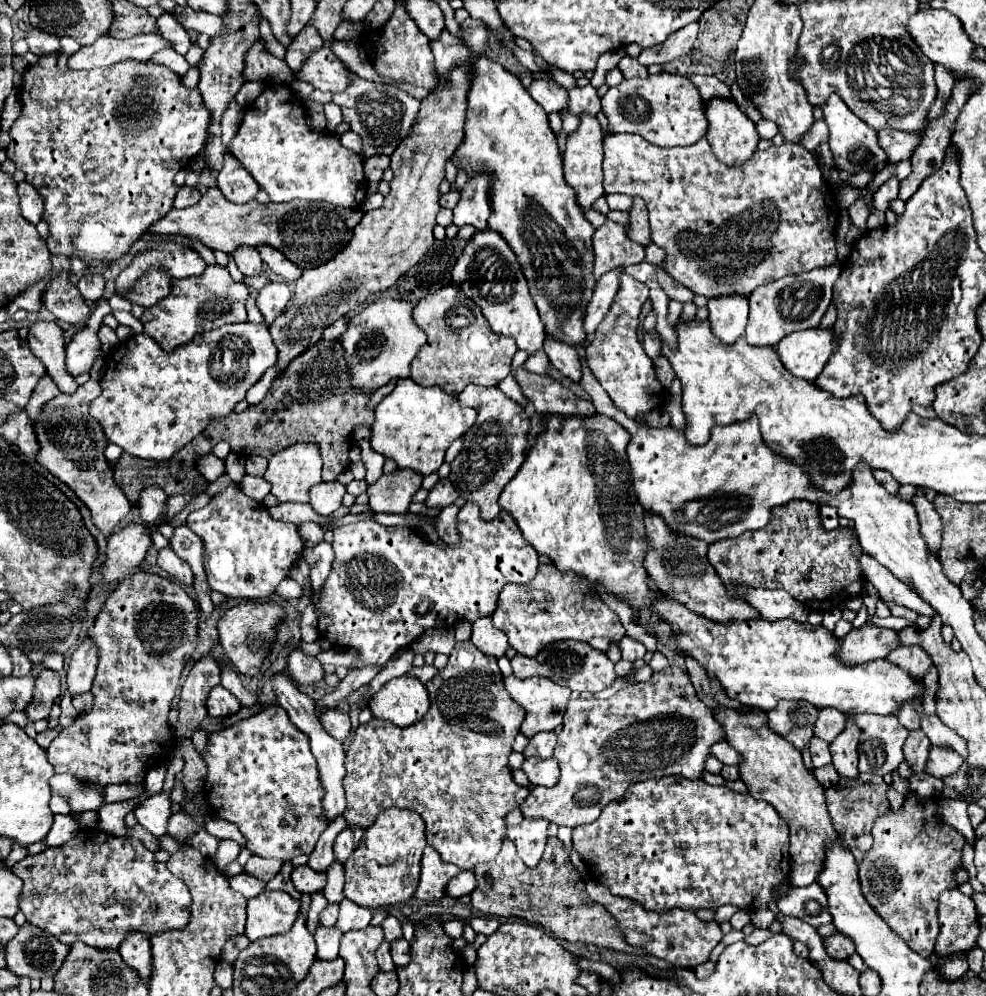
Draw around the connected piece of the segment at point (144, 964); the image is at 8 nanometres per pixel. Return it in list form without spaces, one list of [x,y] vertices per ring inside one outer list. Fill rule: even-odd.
[[[129,932],[119,946],[119,954],[129,966],[133,966],[141,974],[143,980],[149,978],[151,948],[149,948],[149,938],[145,938],[143,932]]]

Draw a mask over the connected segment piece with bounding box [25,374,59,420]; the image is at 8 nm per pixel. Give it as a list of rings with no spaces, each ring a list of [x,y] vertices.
[[[49,374],[41,376],[41,380],[37,382],[37,388],[33,390],[31,400],[29,400],[27,406],[25,406],[25,410],[27,410],[29,416],[31,416],[31,420],[35,420],[35,416],[37,416],[37,412],[39,412],[41,404],[49,402],[49,400],[51,400],[53,396],[57,396],[57,394],[59,394],[59,388],[57,388],[55,380],[53,380]]]

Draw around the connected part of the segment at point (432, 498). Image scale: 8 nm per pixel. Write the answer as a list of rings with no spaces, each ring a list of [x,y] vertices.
[[[441,478],[435,484],[435,488],[429,492],[429,496],[425,500],[425,506],[427,508],[445,508],[445,506],[451,506],[457,498],[459,498],[459,492],[451,484],[451,480],[449,478]]]

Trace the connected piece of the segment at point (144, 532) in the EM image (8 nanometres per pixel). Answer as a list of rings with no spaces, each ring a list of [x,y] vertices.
[[[127,524],[119,532],[113,532],[109,536],[107,546],[107,562],[103,568],[105,582],[117,582],[125,576],[129,576],[133,570],[139,568],[139,564],[145,558],[145,552],[151,546],[153,530],[157,526],[147,524]]]

